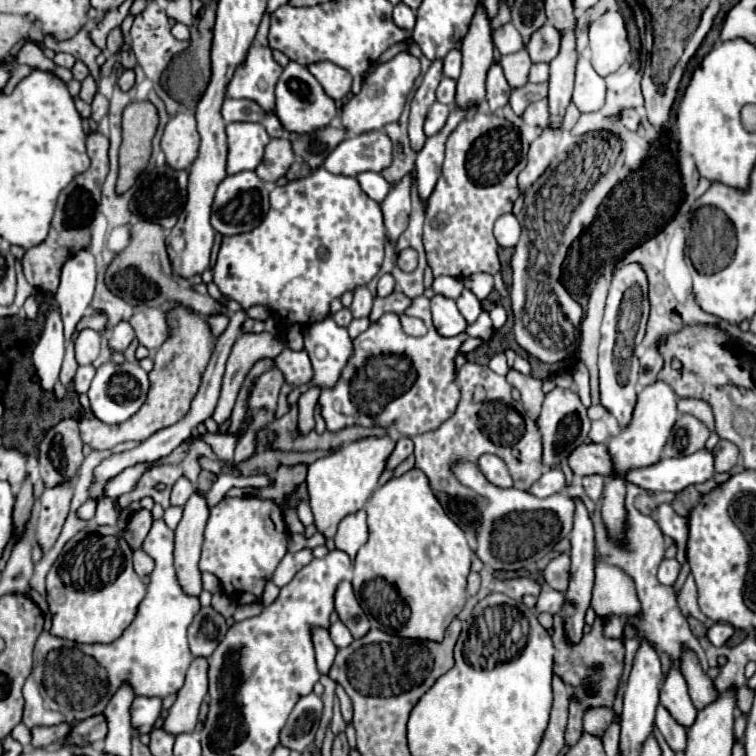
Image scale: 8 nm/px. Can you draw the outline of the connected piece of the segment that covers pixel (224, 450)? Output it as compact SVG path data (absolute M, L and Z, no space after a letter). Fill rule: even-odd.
M252 417L244 419L242 425L240 425L240 429L238 429L236 433L226 433L226 435L222 435L222 433L216 433L216 435L206 433L206 435L200 435L200 437L202 437L208 445L212 445L212 449L214 449L214 453L218 455L220 461L230 463L232 457L234 457L234 449L236 449L236 445L238 445L240 437L248 431L248 425L250 425L250 423L252 423Z

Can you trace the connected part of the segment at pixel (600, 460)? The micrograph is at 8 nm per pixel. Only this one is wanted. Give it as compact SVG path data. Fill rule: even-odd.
M584 443L578 445L570 455L568 455L568 465L572 471L580 477L584 475L612 475L612 459L608 455L606 445L602 443Z

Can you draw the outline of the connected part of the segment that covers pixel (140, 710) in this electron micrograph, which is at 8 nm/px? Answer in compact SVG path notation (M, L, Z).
M136 697L132 703L132 727L140 733L148 733L154 721L160 717L162 701L158 697Z

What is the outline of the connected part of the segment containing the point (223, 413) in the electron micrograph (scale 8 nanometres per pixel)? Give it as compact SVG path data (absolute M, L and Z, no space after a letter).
M242 333L228 357L226 363L226 373L224 373L224 383L222 383L222 395L216 405L216 411L212 419L216 423L224 423L234 407L236 395L240 391L240 385L246 377L246 373L252 369L252 365L264 357L276 359L284 349L284 343L280 335L274 333Z

